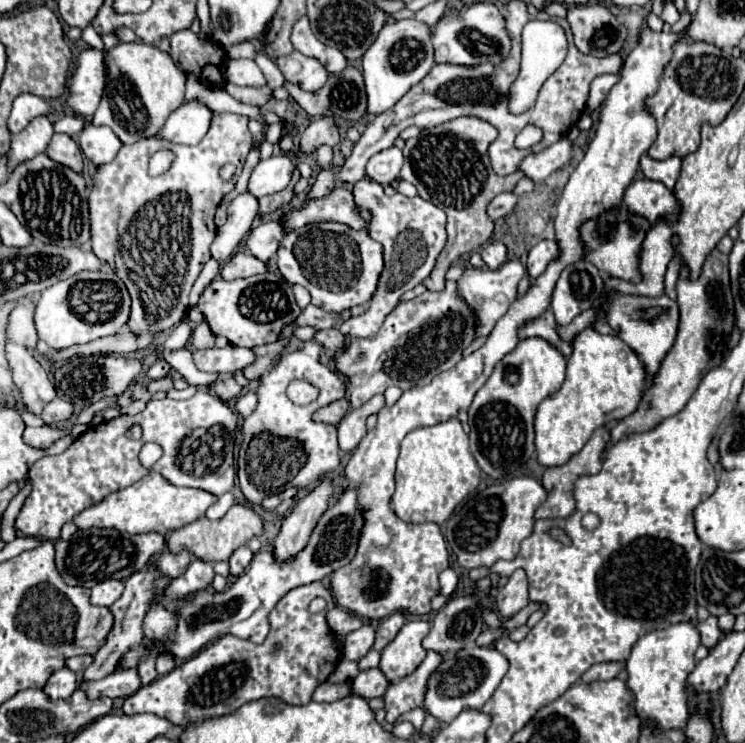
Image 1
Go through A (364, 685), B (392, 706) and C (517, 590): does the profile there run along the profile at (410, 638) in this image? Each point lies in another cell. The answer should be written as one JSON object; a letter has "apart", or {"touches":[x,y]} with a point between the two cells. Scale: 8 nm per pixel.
{"A":{"touches":[383,674]},"B":{"touches":[412,671]},"C":"apart"}

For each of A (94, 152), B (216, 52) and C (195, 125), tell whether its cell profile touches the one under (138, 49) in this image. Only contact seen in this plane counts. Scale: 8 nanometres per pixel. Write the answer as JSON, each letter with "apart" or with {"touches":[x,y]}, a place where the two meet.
{"A":{"touches":[110,128]},"B":{"touches":[176,64]},"C":{"touches":[168,116]}}

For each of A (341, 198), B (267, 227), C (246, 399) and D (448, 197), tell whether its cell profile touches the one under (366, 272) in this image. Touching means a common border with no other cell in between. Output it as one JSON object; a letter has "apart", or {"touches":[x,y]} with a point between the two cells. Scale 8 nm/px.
{"A":{"touches":[327,222]},"B":{"touches":[279,243]},"C":"apart","D":"apart"}

